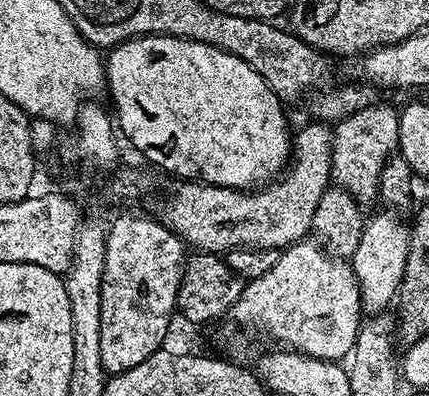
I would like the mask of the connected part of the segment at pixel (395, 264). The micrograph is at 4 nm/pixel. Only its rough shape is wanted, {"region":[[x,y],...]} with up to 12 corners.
{"region":[[396,211],[366,219],[351,257],[361,306],[398,297],[410,229]]}

